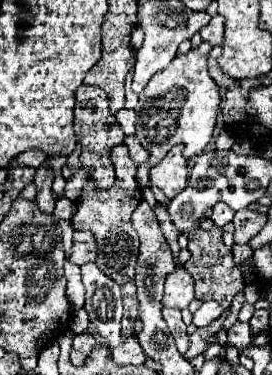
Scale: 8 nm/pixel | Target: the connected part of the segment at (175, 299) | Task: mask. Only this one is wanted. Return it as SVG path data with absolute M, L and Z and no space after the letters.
M175 268L167 274L165 280L165 294L161 304L167 308L187 308L193 300L193 276L185 268Z

